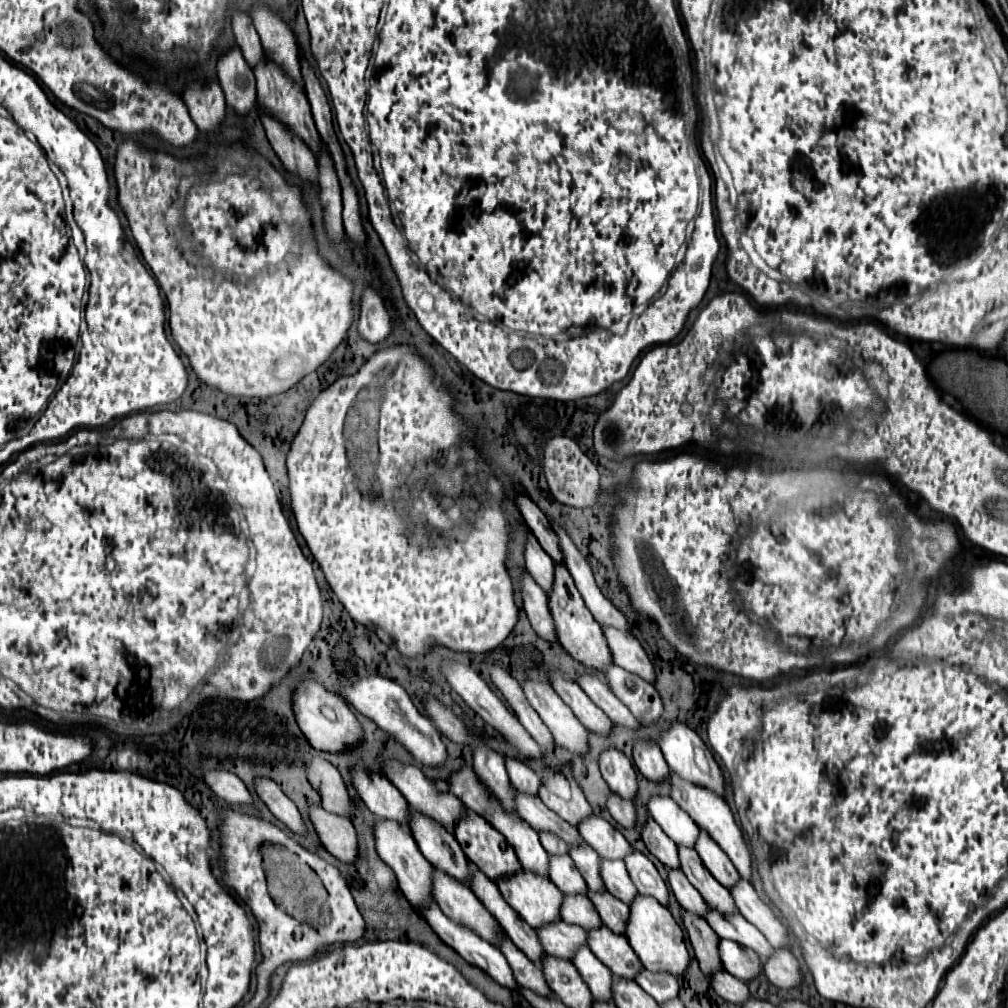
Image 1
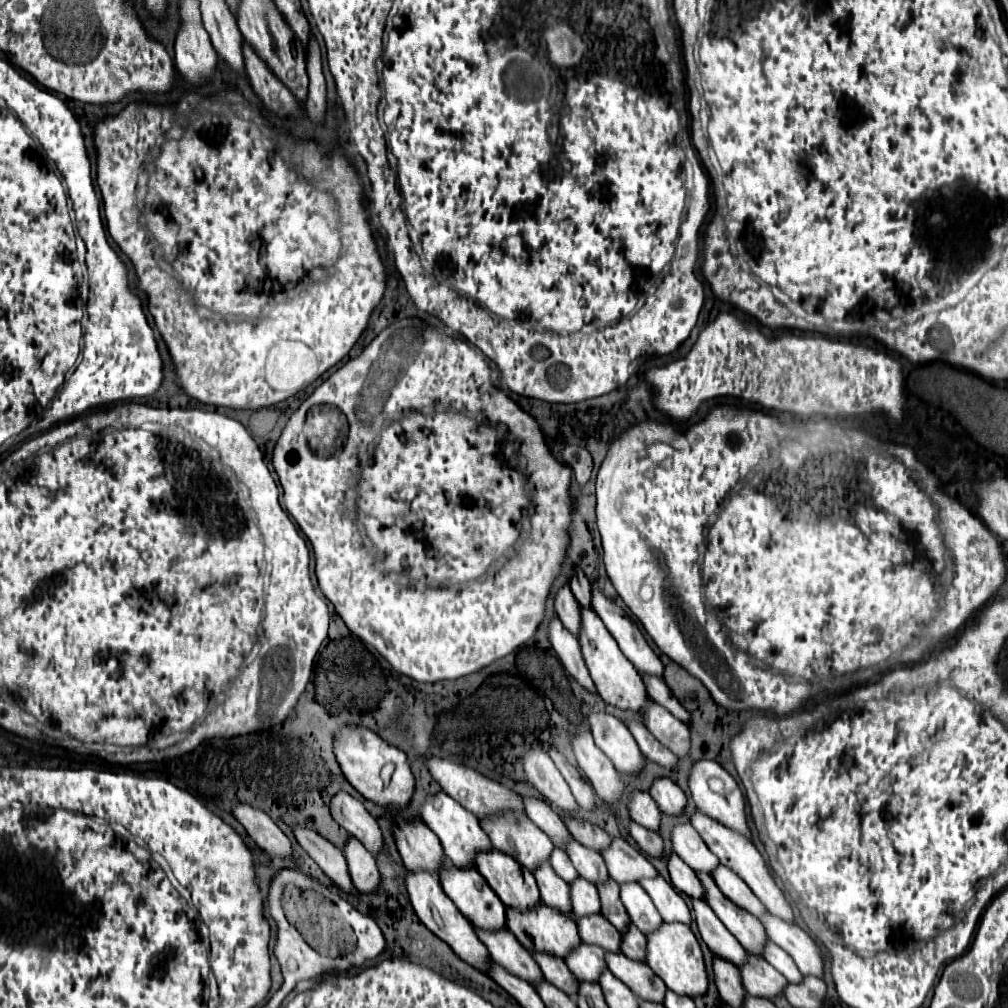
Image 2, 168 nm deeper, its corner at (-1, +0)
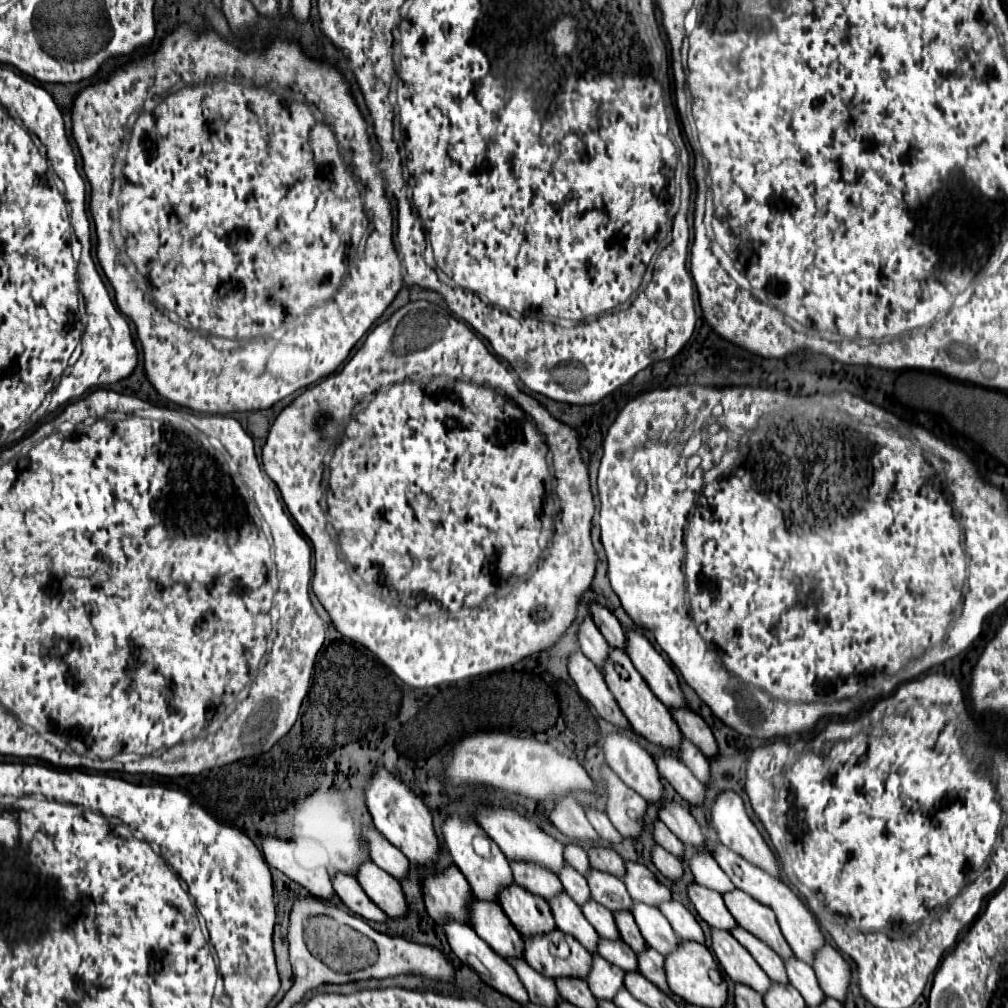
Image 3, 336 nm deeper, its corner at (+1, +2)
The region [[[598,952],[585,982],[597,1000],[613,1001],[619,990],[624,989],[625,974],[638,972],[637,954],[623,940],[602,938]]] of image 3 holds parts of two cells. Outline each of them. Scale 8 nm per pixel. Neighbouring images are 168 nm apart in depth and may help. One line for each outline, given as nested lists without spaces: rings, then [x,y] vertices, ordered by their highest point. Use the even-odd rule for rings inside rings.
[[[600,938],[598,952],[599,956],[626,973],[638,972],[637,954],[623,940],[610,941]]]
[[[593,956],[593,964],[585,982],[597,1000],[613,1001],[619,990],[624,989],[623,969],[609,963],[601,956]]]

